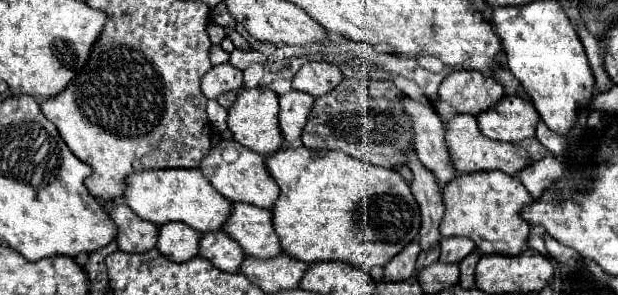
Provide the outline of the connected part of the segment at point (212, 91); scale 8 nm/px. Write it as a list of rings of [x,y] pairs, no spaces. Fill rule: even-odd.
[[[231,63],[215,65],[203,79],[201,79],[201,91],[207,99],[217,99],[219,95],[227,91],[237,91],[243,87],[243,77],[237,67]]]

